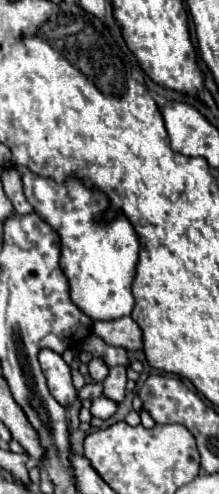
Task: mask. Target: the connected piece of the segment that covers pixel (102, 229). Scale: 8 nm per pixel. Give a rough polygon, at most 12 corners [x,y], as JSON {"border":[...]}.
{"border":[[24,172],[28,202],[60,234],[72,302],[92,320],[134,308],[140,250],[108,198]]}

